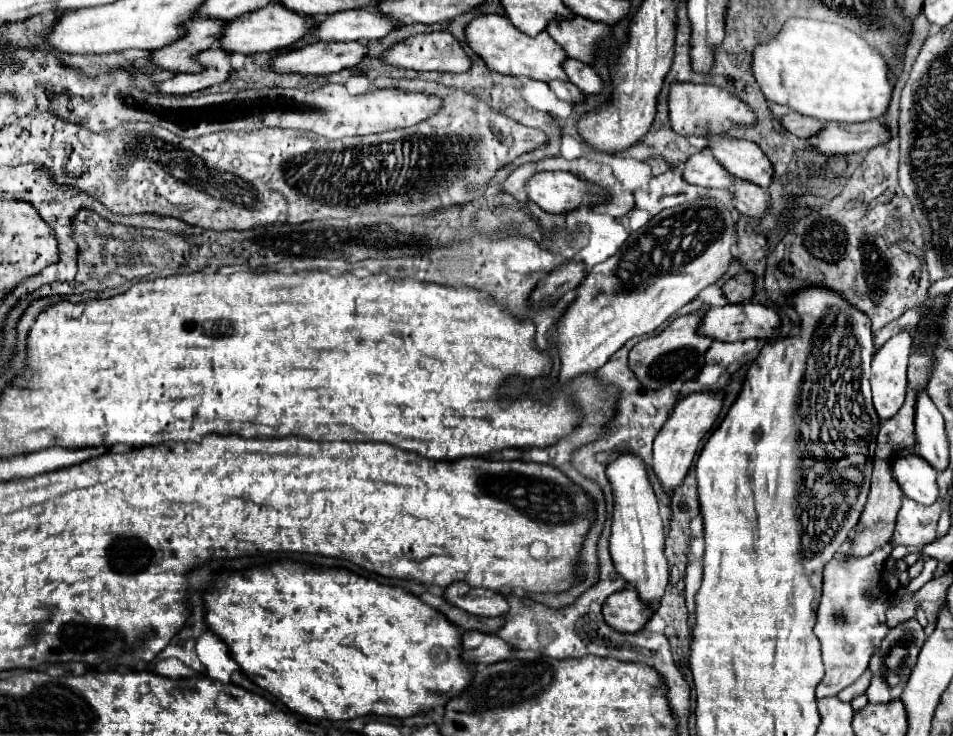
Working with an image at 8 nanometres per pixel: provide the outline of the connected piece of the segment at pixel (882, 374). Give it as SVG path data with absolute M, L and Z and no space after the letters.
M910 333L894 335L872 359L872 397L880 419L890 419L906 399L908 357L912 349Z

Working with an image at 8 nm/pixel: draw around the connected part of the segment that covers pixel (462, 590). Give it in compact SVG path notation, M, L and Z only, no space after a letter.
M452 583L446 589L446 601L470 615L504 617L510 611L506 597L492 589L476 589L466 583Z

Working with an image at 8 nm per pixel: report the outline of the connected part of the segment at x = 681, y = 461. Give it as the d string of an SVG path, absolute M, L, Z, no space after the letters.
M714 391L690 393L678 401L678 405L670 413L668 421L664 423L664 427L658 431L658 435L654 439L654 465L652 467L666 491L674 491L678 485L682 485L682 481L694 461L694 455L698 451L702 437L712 429L714 421L720 415L722 399L724 399L722 391L718 391L718 393L714 393Z

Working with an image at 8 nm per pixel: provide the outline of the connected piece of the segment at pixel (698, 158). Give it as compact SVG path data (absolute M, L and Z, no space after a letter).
M702 151L692 155L684 165L684 179L688 183L700 185L700 187L716 187L716 189L730 189L734 185L732 173L728 173L720 161L710 157L710 153Z

